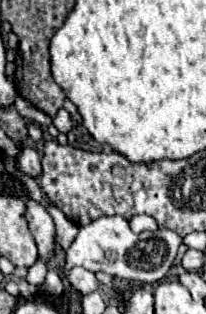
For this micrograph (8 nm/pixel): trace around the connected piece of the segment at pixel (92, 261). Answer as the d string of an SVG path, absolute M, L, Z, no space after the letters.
M120 215L100 217L100 219L92 221L90 225L80 227L78 237L66 251L66 267L62 269L64 291L65 293L71 292L71 286L64 273L66 273L66 269L70 269L74 265L80 265L94 273L104 271L112 277L120 277L130 283L156 283L156 281L164 279L166 273L170 271L170 267L174 265L174 257L176 257L176 251L180 245L182 245L182 237L178 233L174 233L172 229L160 229L156 233L144 231L138 235L130 229L130 223Z

